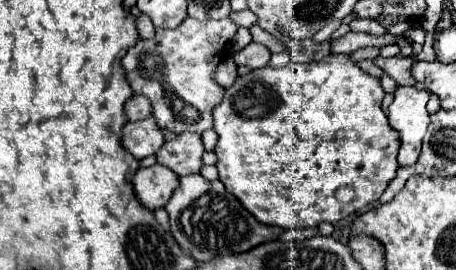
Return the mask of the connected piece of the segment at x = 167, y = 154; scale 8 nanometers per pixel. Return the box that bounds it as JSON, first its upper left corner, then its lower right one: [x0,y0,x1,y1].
[155,132,205,176]

